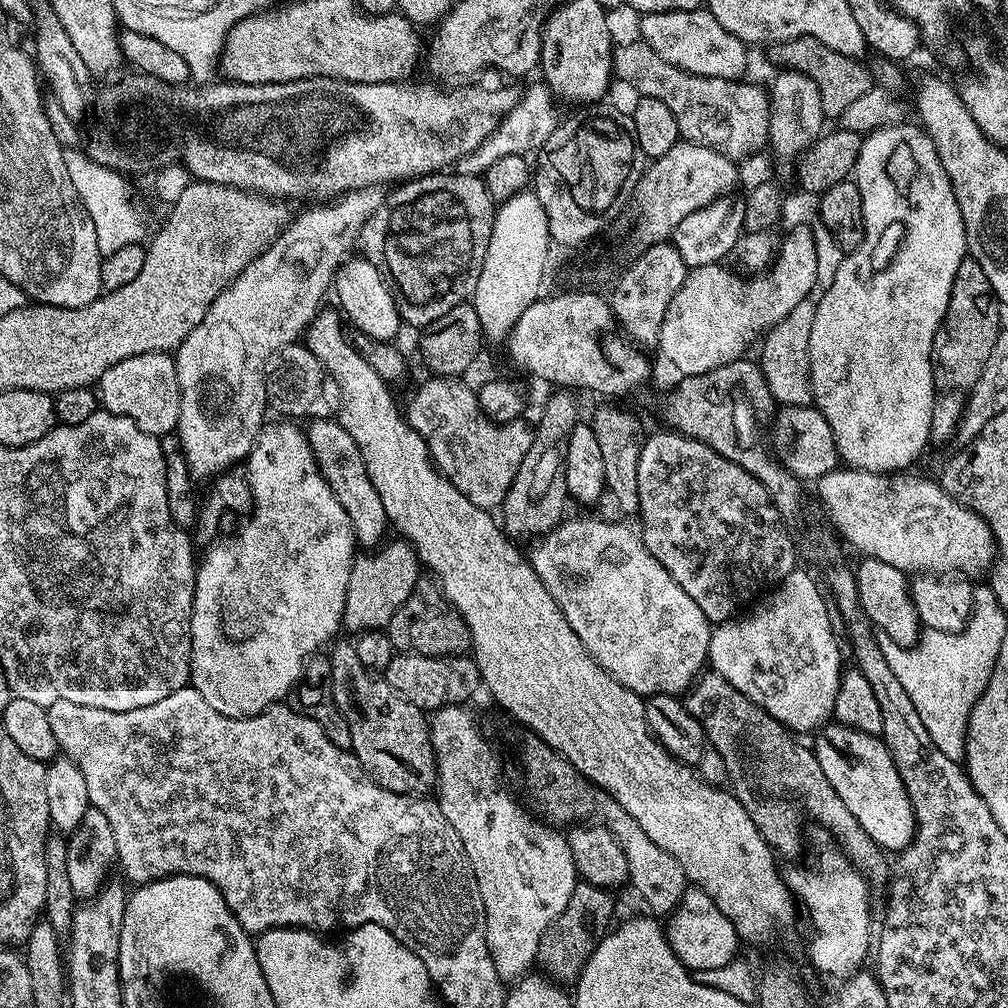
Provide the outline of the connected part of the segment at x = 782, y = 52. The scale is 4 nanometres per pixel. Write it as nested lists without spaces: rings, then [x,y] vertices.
[[[799,36],[780,44],[772,44],[770,57],[776,66],[806,74],[806,78],[810,78],[810,82],[818,86],[822,94],[822,110],[828,118],[840,117],[846,106],[851,106],[858,98],[862,98],[862,94],[866,94],[866,90],[874,87],[870,72],[859,59],[838,54],[838,50],[830,50],[830,46],[822,46],[818,38]]]

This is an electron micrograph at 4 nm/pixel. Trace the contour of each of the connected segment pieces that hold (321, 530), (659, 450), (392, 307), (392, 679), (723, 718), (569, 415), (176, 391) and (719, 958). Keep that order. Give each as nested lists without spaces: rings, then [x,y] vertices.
[[[280,422],[284,424],[272,424],[261,428],[260,437],[256,440],[255,446],[252,448],[252,453],[249,454],[246,461],[246,467],[249,474],[250,488],[253,491],[253,506],[250,515],[247,517],[248,525],[241,530],[237,536],[228,536],[225,540],[222,538],[217,539],[210,548],[203,553],[202,559],[199,561],[196,569],[196,589],[194,590],[194,606],[192,607],[192,621],[190,622],[190,630],[192,631],[192,674],[190,677],[191,687],[198,690],[198,694],[202,694],[202,698],[206,698],[206,702],[210,702],[210,706],[214,706],[214,710],[218,710],[218,714],[226,714],[230,718],[242,718],[243,716],[253,716],[259,712],[264,711],[266,708],[270,708],[281,703],[280,700],[284,695],[291,693],[295,689],[296,685],[300,683],[304,669],[306,667],[306,661],[313,654],[319,653],[320,648],[336,631],[341,631],[342,621],[344,619],[344,603],[346,602],[346,590],[350,586],[350,570],[352,569],[352,563],[356,561],[358,555],[358,545],[356,543],[356,535],[354,530],[350,526],[350,518],[346,514],[346,510],[342,510],[342,502],[338,502],[338,498],[332,493],[332,488],[324,480],[324,476],[320,473],[320,467],[316,465],[316,456],[312,452],[311,446],[308,444],[308,437],[303,431],[300,432],[295,428],[295,423],[292,422]]]
[[[663,431],[654,433],[649,440],[647,437],[640,445],[640,457],[638,458],[638,502],[640,503],[638,521],[640,520],[640,524],[638,523],[638,531],[646,550],[650,550],[650,554],[654,554],[654,558],[658,558],[658,562],[662,562],[662,566],[670,574],[670,578],[674,578],[674,582],[678,582],[678,586],[682,586],[682,590],[686,590],[686,594],[690,594],[690,598],[694,598],[694,602],[698,602],[702,614],[706,614],[708,621],[730,620],[753,599],[751,596],[755,592],[763,593],[769,586],[779,584],[791,572],[797,571],[796,556],[798,560],[798,552],[797,549],[796,552],[792,549],[792,540],[788,537],[789,525],[778,514],[778,510],[774,506],[770,494],[762,486],[762,482],[758,482],[758,478],[754,478],[742,466],[722,458],[722,454],[710,450],[710,446],[706,446],[702,442],[685,438],[679,432]]]
[[[363,258],[345,260],[334,277],[334,296],[335,292],[335,303],[342,309],[347,323],[355,331],[365,332],[375,340],[392,342],[397,339],[395,336],[399,334],[400,328],[402,329],[398,300],[385,273],[373,261]]]
[[[397,652],[393,656],[390,666],[384,668],[382,678],[387,684],[394,686],[394,690],[398,690],[398,694],[402,694],[402,698],[406,698],[406,702],[414,702],[414,706],[418,706],[426,714],[447,708],[449,704],[467,705],[468,699],[482,688],[476,661],[468,654],[463,656],[423,656],[413,652]]]
[[[711,670],[697,676],[695,684],[688,689],[686,707],[704,728],[714,750],[722,754],[732,795],[742,802],[746,814],[750,814],[754,826],[758,826],[773,850],[788,856],[799,850],[799,816],[808,812],[810,819],[817,820],[840,843],[839,851],[873,885],[883,885],[887,881],[890,864],[884,849],[874,843],[858,822],[854,822],[854,814],[846,810],[842,798],[834,794],[834,786],[826,782],[826,774],[822,774],[822,766],[818,766],[816,753],[809,745],[807,748],[799,744],[796,741],[799,739],[770,713],[750,702],[746,694],[734,690],[726,678]]]
[[[556,390],[553,391],[553,396],[549,398],[544,404],[544,409],[540,412],[540,421],[535,421],[534,431],[532,433],[532,441],[530,442],[530,450],[526,450],[526,458],[522,458],[522,466],[518,466],[518,474],[514,478],[514,482],[509,488],[503,493],[504,496],[504,520],[502,516],[502,527],[505,532],[508,533],[509,537],[517,538],[516,536],[532,536],[531,538],[539,538],[545,536],[550,530],[554,530],[559,526],[560,523],[565,519],[566,513],[564,513],[564,507],[570,504],[570,497],[566,490],[566,446],[570,446],[570,434],[574,430],[574,426],[581,419],[580,408],[576,405],[576,400],[571,391],[568,390]]]
[[[151,352],[134,354],[134,358],[126,358],[118,362],[118,366],[110,366],[110,370],[106,370],[98,381],[98,400],[103,411],[130,418],[130,422],[134,422],[134,426],[146,434],[164,438],[167,432],[175,433],[180,422],[180,387],[175,359],[166,352]]]
[[[695,886],[685,887],[680,905],[667,917],[666,935],[676,957],[693,973],[726,966],[731,960],[737,959],[736,947],[742,944],[730,918],[726,918],[726,914],[714,906],[710,894]]]

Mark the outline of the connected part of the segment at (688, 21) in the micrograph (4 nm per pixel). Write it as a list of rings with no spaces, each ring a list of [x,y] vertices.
[[[703,7],[689,12],[649,12],[641,15],[639,20],[639,39],[651,46],[654,54],[666,58],[666,62],[690,74],[710,78],[734,80],[745,75],[749,49]]]

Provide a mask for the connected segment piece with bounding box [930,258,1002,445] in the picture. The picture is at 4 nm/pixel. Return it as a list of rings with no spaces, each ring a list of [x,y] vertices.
[[[965,258],[958,266],[958,274],[954,274],[948,309],[932,347],[932,376],[936,379],[934,414],[930,414],[930,441],[933,445],[944,444],[955,437],[964,413],[964,403],[974,382],[978,382],[986,366],[986,358],[990,358],[990,350],[1000,333],[1000,311],[1002,305],[994,294],[994,286],[990,286],[990,278],[986,278],[976,260]]]

